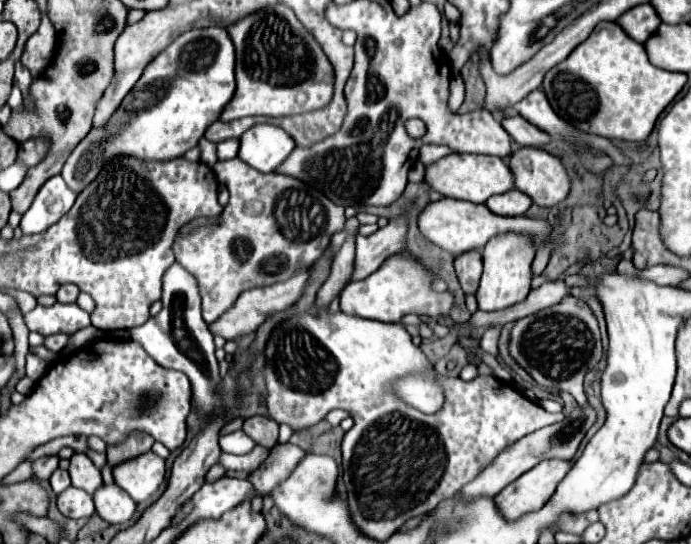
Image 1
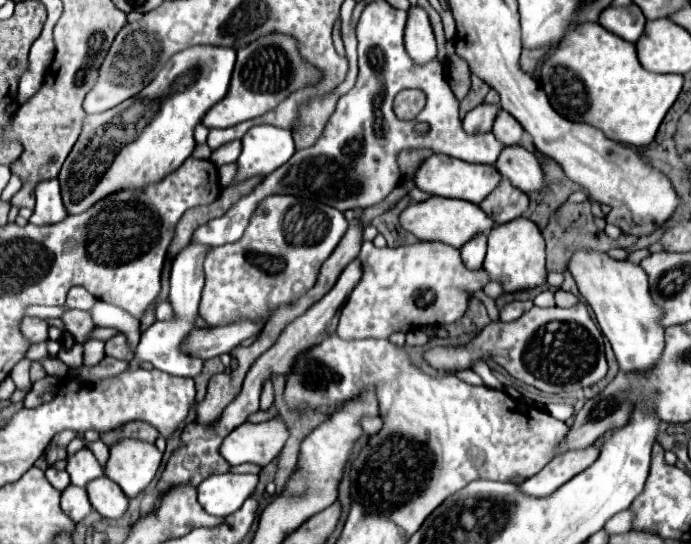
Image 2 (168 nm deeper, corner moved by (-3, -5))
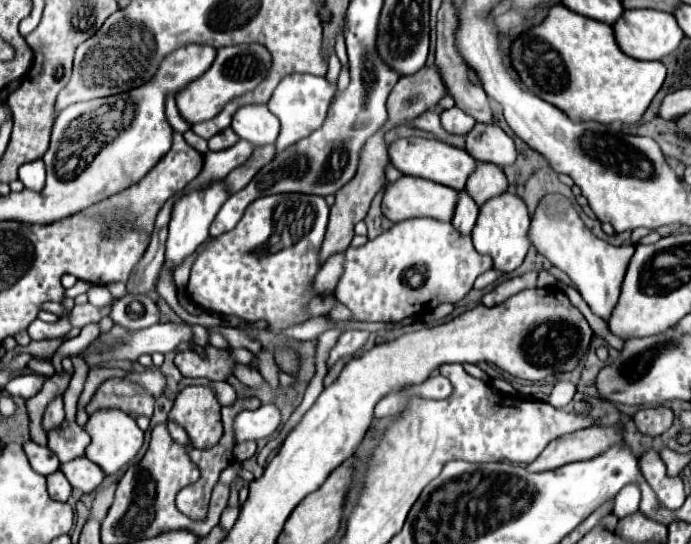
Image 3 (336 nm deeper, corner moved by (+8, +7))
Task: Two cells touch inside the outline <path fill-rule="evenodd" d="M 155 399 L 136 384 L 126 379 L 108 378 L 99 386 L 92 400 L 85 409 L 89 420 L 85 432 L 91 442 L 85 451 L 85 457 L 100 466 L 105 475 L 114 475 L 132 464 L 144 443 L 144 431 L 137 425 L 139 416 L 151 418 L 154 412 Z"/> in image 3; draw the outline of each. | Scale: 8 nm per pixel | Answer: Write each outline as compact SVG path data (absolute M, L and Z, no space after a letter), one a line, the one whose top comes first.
M108 378L99 386L92 400L85 409L89 416L98 411L123 411L125 415L137 419L139 416L151 418L154 412L155 399L136 384L126 379Z
M104 410L96 412L89 416L85 425L85 432L91 438L91 442L85 451L85 457L100 466L105 475L114 475L121 469L130 466L144 443L144 431L137 425L136 419L125 415L123 411Z

